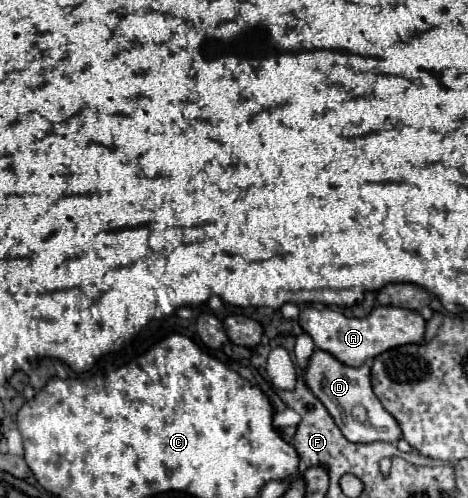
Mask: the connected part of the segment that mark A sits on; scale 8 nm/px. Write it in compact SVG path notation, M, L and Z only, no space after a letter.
M305 306L299 324L313 338L317 348L335 354L335 358L347 366L361 366L365 360L373 360L377 354L389 348L423 342L427 322L421 312L395 306L375 306L365 318L349 318L331 306Z

